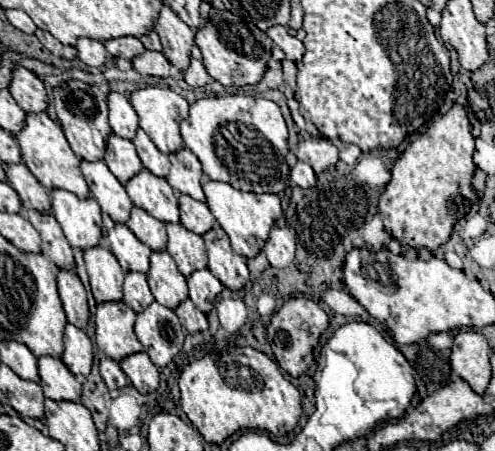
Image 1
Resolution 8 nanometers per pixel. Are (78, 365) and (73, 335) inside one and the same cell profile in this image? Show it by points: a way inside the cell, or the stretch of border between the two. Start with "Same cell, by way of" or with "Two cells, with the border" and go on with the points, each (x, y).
Same cell, by way of (76, 350)

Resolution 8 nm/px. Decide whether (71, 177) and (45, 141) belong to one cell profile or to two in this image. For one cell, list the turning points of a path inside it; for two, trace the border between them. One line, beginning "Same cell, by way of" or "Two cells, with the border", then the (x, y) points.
Same cell, by way of (62, 159)

